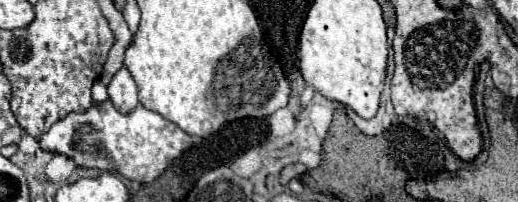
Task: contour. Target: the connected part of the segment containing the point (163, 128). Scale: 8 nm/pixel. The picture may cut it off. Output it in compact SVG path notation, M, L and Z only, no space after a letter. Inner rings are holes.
M107 99L103 103L93 103L91 109L83 113L69 113L59 119L39 137L39 145L43 151L61 153L73 159L77 167L117 171L131 181L151 183L171 165L173 159L193 145L193 139L175 123L143 105L137 105L131 113L121 113Z

